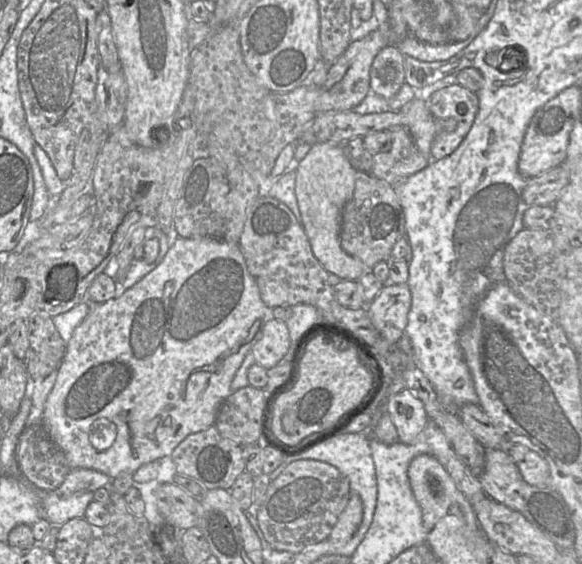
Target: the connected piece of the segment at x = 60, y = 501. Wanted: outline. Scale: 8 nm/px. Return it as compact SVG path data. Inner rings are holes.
M94 492L76 493L60 497L56 493L42 496L42 513L53 526L61 526L73 518L84 517L87 506L94 500Z

